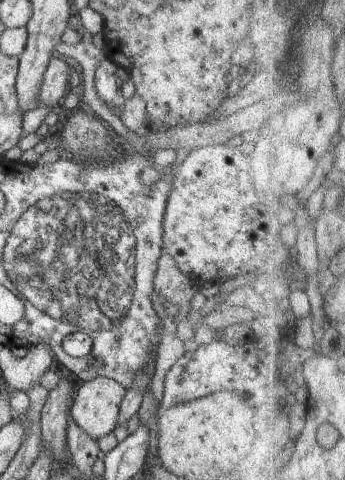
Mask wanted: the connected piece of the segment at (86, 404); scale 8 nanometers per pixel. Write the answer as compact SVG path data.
M100 375L77 384L78 390L70 414L95 441L117 426L120 403L126 389L113 378Z

